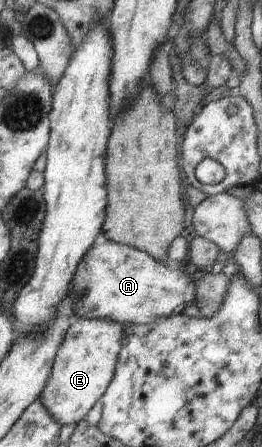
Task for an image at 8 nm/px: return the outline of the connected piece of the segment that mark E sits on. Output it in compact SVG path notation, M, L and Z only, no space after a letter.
M77 318L60 345L50 378L39 399L60 425L77 425L106 393L122 351L124 325L110 319Z

